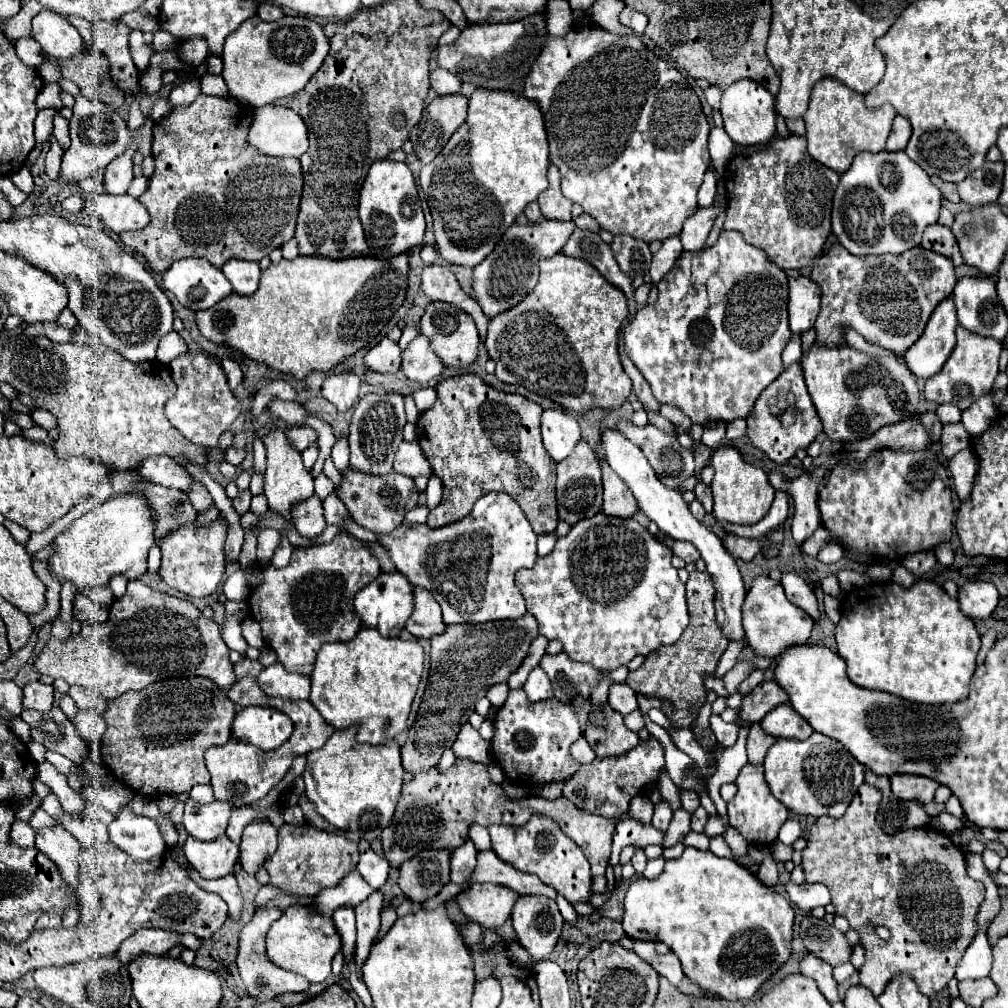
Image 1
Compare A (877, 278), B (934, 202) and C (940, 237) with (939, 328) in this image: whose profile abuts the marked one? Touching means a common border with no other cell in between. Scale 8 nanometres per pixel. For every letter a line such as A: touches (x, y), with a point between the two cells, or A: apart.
A: touches (925, 324)
B: apart
C: apart

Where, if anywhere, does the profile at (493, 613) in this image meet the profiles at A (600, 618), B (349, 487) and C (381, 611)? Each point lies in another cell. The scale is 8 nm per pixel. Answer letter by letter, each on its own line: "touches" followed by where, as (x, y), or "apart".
A: touches (519, 588)
B: touches (390, 532)
C: touches (407, 577)

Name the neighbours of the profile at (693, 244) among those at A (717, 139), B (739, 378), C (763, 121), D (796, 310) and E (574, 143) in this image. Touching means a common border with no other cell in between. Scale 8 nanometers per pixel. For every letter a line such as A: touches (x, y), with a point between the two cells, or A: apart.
A: apart
B: touches (692, 251)
C: apart
D: apart
E: touches (686, 219)

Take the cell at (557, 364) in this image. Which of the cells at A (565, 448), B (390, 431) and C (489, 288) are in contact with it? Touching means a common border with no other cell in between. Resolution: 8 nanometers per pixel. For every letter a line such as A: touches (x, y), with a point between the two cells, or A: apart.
A: touches (559, 406)
B: apart
C: touches (532, 289)

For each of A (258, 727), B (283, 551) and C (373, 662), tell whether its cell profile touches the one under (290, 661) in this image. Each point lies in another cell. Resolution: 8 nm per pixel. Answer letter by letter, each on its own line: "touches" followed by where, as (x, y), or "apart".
A: apart
B: touches (286, 565)
C: touches (331, 642)

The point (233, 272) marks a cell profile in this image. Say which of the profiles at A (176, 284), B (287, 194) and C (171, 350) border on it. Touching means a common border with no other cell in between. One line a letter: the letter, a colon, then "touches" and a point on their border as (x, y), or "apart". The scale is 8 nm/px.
A: touches (227, 279)
B: touches (240, 259)
C: apart

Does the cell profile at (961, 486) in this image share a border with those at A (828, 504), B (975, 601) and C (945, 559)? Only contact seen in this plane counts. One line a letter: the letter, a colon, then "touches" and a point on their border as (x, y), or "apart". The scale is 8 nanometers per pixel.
A: touches (949, 474)
B: apart
C: apart

